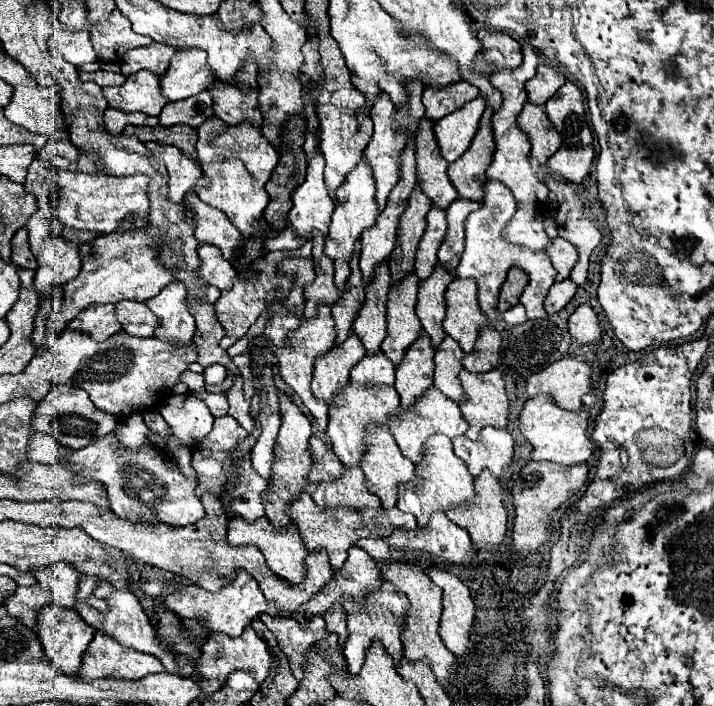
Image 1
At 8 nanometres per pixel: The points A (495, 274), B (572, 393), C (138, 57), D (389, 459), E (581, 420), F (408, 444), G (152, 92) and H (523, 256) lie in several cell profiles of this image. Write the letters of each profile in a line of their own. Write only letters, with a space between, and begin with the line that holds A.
A H
B
C
D
E
F
G

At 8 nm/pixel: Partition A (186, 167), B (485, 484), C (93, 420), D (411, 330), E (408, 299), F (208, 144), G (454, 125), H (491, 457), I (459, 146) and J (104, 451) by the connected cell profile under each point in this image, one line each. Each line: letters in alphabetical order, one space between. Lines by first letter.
A
B
C
D E
F
G I
H
J

